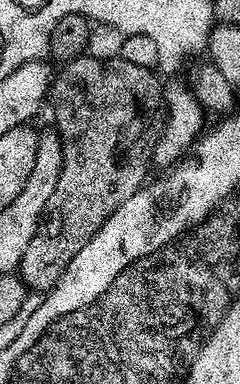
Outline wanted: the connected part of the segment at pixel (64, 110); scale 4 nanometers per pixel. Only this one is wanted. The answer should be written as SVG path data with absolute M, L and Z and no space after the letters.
M88 54L77 56L64 65L62 72L54 75L51 85L51 104L53 100L53 120L55 131L63 146L63 170L59 170L59 183L55 194L45 207L41 225L37 228L27 254L23 254L19 275L26 289L46 293L61 281L65 268L95 238L95 234L146 183L153 158L153 145L159 139L159 117L163 112L162 77L154 69L135 66L120 58L100 60Z

